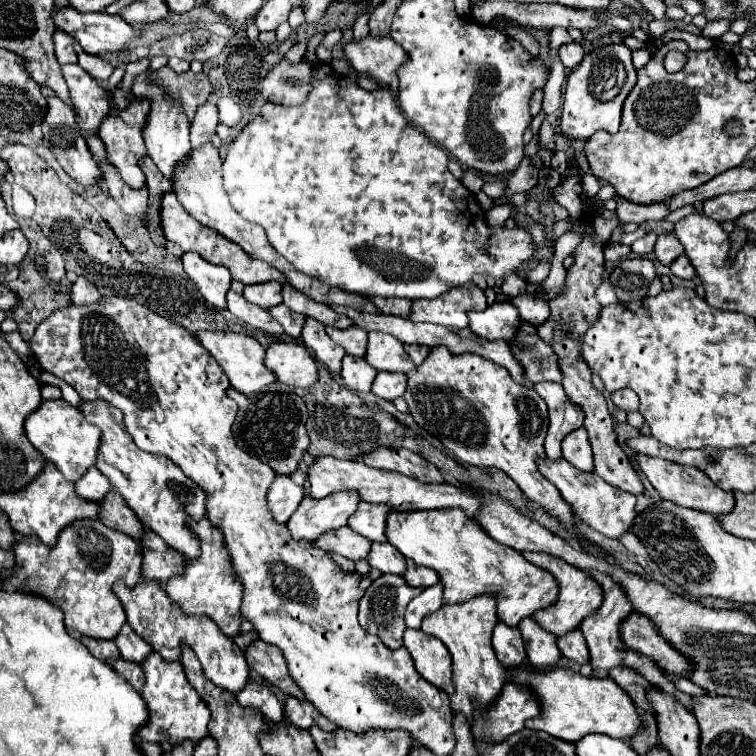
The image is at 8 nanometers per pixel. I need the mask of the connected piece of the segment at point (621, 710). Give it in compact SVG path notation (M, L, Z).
M510 668L512 682L528 688L536 694L540 704L540 716L526 720L526 728L542 730L554 738L576 742L586 734L606 734L612 738L630 738L638 732L640 716L634 702L618 684L610 678L586 678L568 668L552 668L546 672L534 672L526 668Z

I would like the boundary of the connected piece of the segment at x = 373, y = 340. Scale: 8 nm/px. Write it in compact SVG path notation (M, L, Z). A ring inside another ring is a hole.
M370 332L368 334L368 350L364 354L364 360L380 370L386 372L410 372L414 368L412 360L408 360L408 354L404 352L400 340L394 336L388 336L384 332Z

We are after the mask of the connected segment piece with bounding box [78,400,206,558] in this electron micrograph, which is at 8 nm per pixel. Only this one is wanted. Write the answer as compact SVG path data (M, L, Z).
M94 400L94 402L82 402L78 406L78 410L84 414L84 418L98 426L102 436L100 436L100 448L98 448L98 456L96 456L96 468L108 478L108 482L112 484L112 488L116 492L122 494L122 498L126 500L126 504L134 510L134 514L138 516L138 520L148 526L150 530L154 530L162 540L166 540L174 550L178 550L180 554L184 554L186 558L198 558L200 556L200 544L198 538L192 534L192 530L188 528L186 516L190 514L194 520L200 520L206 514L206 506L204 506L204 490L200 490L188 476L184 476L184 472L168 458L158 456L158 454L150 454L140 450L132 436L128 436L128 430L124 428L124 420L122 420L122 412L118 408L112 408L110 404L106 404L104 400Z

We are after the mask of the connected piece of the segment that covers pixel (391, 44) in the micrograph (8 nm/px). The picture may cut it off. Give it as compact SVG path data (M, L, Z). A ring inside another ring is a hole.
M366 36L362 40L350 40L344 46L344 54L346 60L352 64L352 68L358 74L366 74L370 78L374 78L376 82L388 86L392 92L398 92L398 76L396 70L406 62L406 52L400 44L396 44L390 36Z

